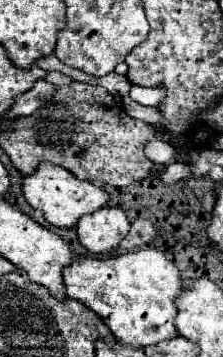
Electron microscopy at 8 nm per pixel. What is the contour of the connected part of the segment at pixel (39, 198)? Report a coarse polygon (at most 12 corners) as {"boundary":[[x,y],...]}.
{"boundary":[[44,162],[22,194],[52,226],[72,228],[108,202],[104,188]]}

